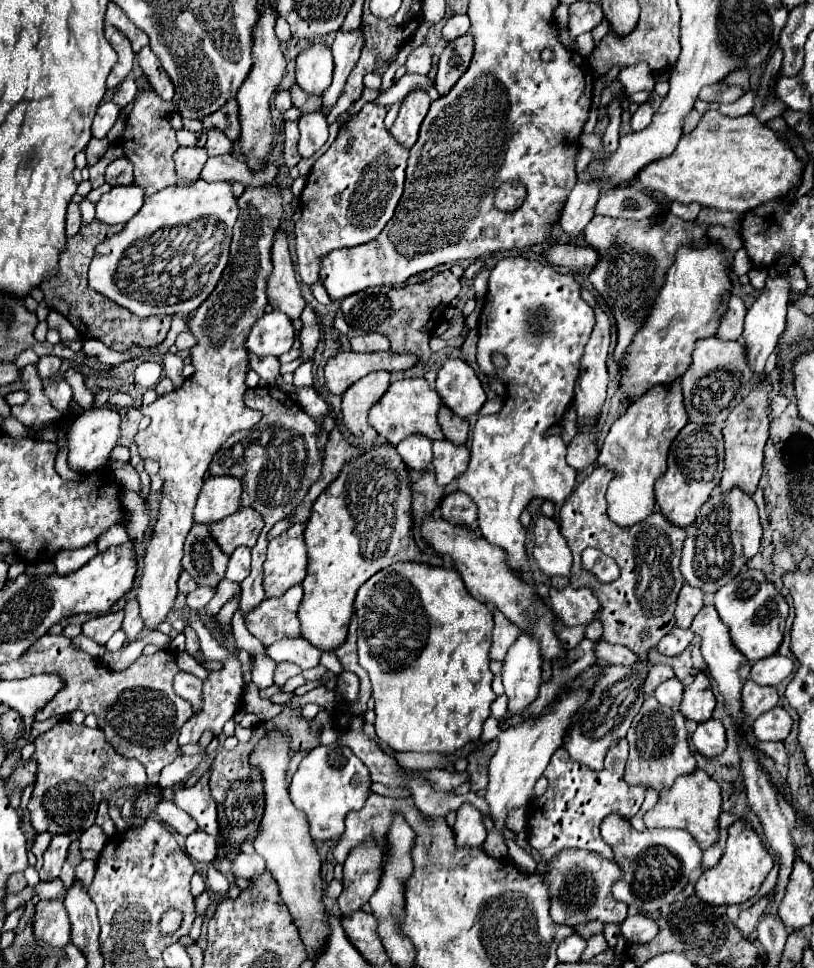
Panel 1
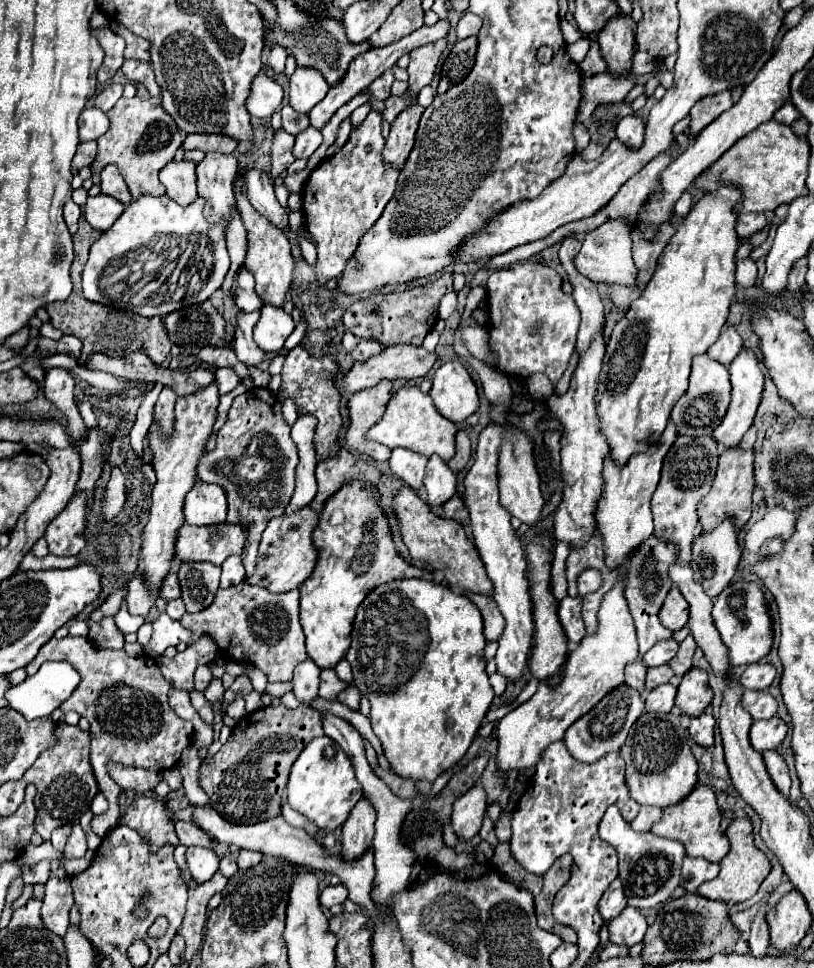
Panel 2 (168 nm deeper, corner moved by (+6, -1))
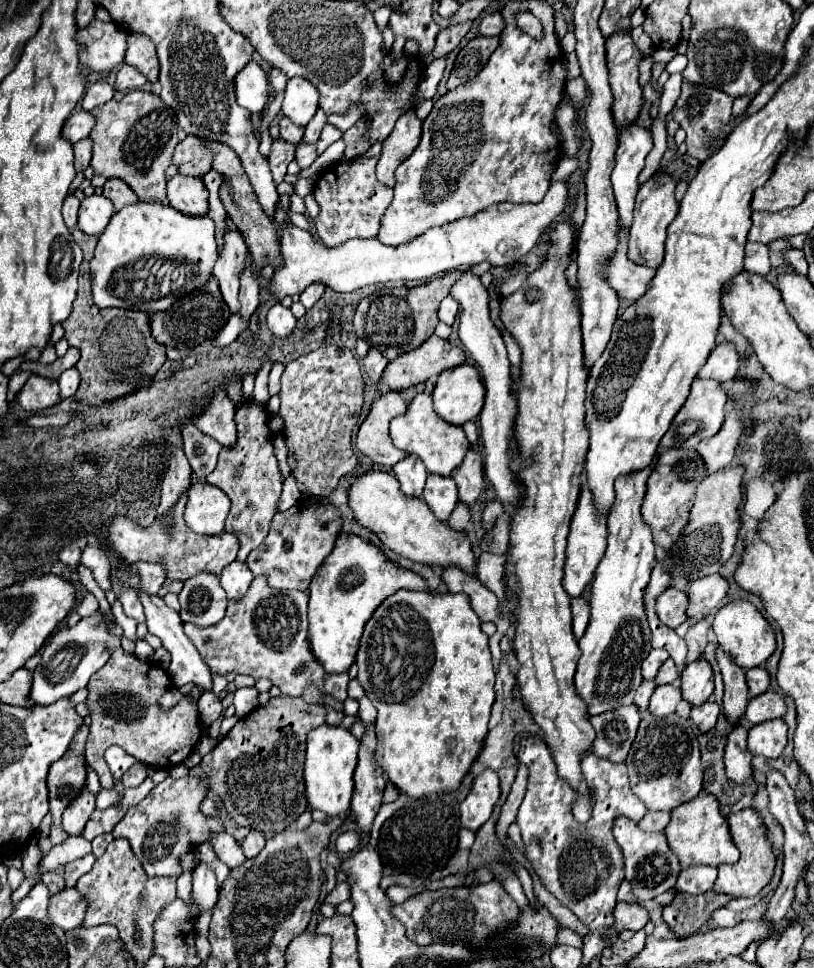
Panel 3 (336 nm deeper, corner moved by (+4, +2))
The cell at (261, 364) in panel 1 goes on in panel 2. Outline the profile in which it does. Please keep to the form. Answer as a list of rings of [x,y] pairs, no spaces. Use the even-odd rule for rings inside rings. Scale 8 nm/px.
[[[240,312],[240,316],[232,324],[234,352],[236,352],[238,360],[244,362],[246,366],[258,366],[262,360],[272,358],[272,354],[258,350],[254,338],[252,338],[252,330],[254,330],[254,324],[258,322],[258,318],[260,318],[260,312]]]

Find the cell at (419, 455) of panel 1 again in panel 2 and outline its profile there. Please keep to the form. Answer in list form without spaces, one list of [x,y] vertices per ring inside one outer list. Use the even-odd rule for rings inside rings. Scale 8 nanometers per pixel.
[[[394,448],[388,462],[390,462],[390,470],[400,480],[404,480],[412,490],[422,488],[422,478],[428,458],[422,458],[422,454],[414,454],[406,448]]]

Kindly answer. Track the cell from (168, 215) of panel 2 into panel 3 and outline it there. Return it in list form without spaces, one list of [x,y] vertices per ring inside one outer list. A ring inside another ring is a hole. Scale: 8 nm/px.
[[[94,193],[90,197],[84,197],[82,201],[78,225],[80,231],[88,235],[100,235],[104,231],[98,237],[94,259],[90,261],[90,281],[94,299],[96,303],[100,303],[98,307],[126,307],[126,309],[140,309],[146,313],[164,311],[178,299],[178,295],[158,297],[158,285],[154,275],[150,273],[152,259],[182,257],[194,263],[188,283],[184,283],[180,289],[184,295],[188,293],[188,289],[192,291],[204,285],[212,277],[212,269],[220,259],[220,249],[214,237],[214,221],[208,215],[182,215],[174,207],[162,203],[138,201],[134,205],[126,205],[116,213],[110,199]],[[124,271],[128,271],[128,275],[124,275]]]

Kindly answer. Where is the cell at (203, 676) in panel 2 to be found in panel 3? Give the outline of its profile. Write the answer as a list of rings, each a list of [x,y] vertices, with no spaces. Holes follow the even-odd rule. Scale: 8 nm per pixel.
[[[202,691],[198,699],[198,711],[200,711],[200,721],[202,727],[208,729],[210,723],[222,713],[222,703],[214,691]]]

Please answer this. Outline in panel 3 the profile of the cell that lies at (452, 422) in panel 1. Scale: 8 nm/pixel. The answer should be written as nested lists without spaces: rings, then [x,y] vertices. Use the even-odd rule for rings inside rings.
[[[472,447],[468,449],[464,461],[456,471],[452,471],[452,479],[458,485],[460,499],[470,505],[480,499],[480,493],[484,491],[484,477],[482,477],[482,457]]]

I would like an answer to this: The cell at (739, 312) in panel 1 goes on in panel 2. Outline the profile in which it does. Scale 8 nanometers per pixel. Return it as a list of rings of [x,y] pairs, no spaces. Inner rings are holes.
[[[724,326],[720,332],[718,342],[708,350],[708,356],[716,362],[722,362],[724,366],[730,366],[730,362],[738,356],[738,350],[742,350],[742,338],[736,332],[734,326]]]

